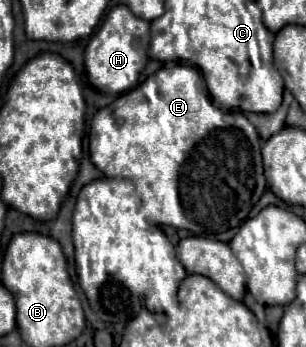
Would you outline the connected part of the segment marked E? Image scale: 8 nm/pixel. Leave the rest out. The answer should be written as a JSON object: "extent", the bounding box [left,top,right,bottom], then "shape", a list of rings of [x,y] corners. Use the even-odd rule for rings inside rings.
{"extent":[89,64,267,242],"shape":[[[189,64],[157,70],[137,88],[99,110],[89,130],[89,152],[91,162],[103,173],[102,178],[123,178],[135,184],[141,200],[141,220],[161,230],[164,226],[185,228],[195,236],[229,242],[267,190],[261,164],[261,138],[255,126],[241,112],[213,106],[201,72]]]}

